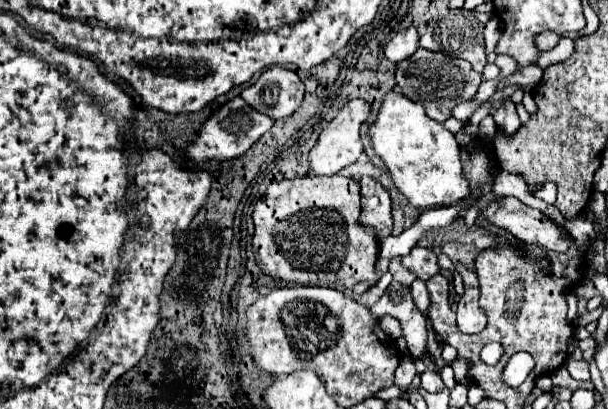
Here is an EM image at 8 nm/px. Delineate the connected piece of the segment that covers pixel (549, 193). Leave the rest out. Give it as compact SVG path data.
M546 182L542 185L542 188L532 193L535 197L545 201L547 204L553 205L555 203L555 195L557 191L555 184L552 182Z

